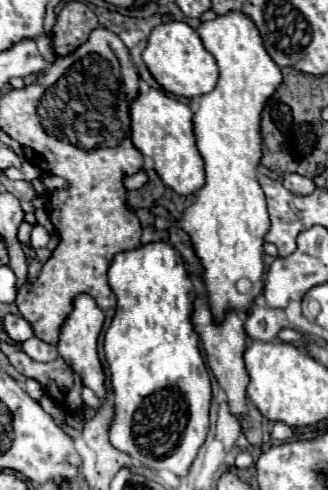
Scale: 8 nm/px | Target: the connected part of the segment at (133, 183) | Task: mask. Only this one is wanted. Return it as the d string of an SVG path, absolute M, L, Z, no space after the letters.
M140 170L140 172L132 174L132 176L124 176L124 186L126 186L126 190L138 190L138 188L142 188L146 184L146 180L148 180L146 172Z

